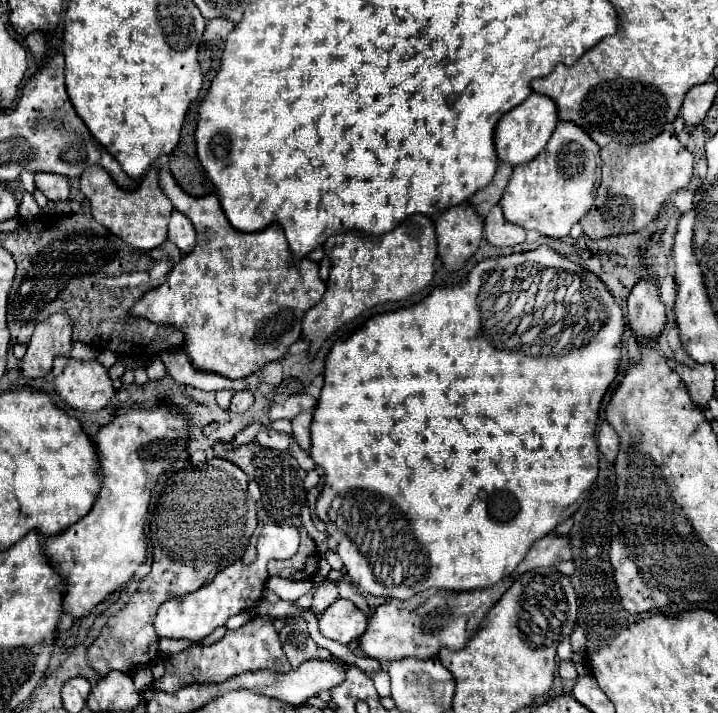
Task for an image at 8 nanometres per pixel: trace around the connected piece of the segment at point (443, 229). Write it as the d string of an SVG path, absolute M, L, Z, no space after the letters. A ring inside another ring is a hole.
M465 202L455 208L447 208L435 220L439 256L447 270L457 270L479 248L483 238L483 218L473 204Z

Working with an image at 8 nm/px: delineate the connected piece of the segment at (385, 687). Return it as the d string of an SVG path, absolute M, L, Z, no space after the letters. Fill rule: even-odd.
M381 671L373 676L375 689L379 692L379 696L390 696L390 678L386 671Z

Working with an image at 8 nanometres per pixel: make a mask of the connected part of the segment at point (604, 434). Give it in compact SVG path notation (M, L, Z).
M607 422L599 426L597 442L599 442L601 454L603 454L609 462L613 462L615 456L617 456L617 450L619 450L619 438L617 438L617 432L615 432Z

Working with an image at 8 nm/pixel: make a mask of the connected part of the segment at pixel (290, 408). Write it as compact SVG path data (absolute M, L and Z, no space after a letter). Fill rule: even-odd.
M293 394L289 398L285 398L283 402L275 402L269 410L269 418L271 420L279 420L279 418L287 418L293 420L299 412L305 410L313 410L315 406L315 398L309 394Z

